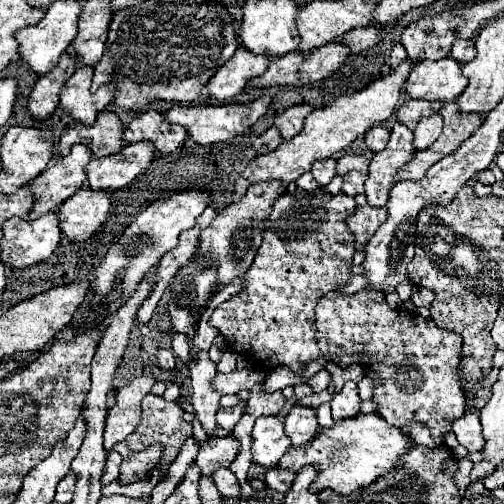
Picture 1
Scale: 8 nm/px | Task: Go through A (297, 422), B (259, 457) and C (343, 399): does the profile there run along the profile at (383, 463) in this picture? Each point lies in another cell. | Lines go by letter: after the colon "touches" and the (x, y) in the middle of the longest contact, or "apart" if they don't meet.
A: touches (307, 441)
B: touches (283, 455)
C: touches (349, 418)

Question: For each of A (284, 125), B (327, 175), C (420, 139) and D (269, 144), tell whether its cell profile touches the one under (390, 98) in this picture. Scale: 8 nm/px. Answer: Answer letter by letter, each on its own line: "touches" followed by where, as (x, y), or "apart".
A: touches (300, 130)
B: touches (317, 161)
C: apart
D: touches (270, 150)

